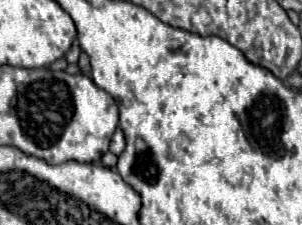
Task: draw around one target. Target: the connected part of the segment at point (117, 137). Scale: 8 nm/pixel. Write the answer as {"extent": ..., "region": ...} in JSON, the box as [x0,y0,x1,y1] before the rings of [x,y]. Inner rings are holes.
{"extent":[109,128,125,156],"region":[[[117,128],[115,134],[113,134],[113,138],[111,138],[111,146],[109,146],[109,150],[111,150],[113,154],[119,156],[119,154],[123,152],[123,148],[125,148],[125,136],[123,136],[123,130]]]}

